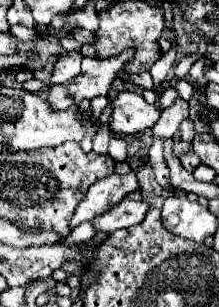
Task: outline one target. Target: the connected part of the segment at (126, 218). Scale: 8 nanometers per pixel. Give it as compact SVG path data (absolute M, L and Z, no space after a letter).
M126 197L116 207L112 207L110 211L94 217L92 223L94 223L96 231L112 233L116 229L128 229L132 225L142 223L144 215L148 213L148 209L150 209L150 203L146 199L134 201L134 199Z

